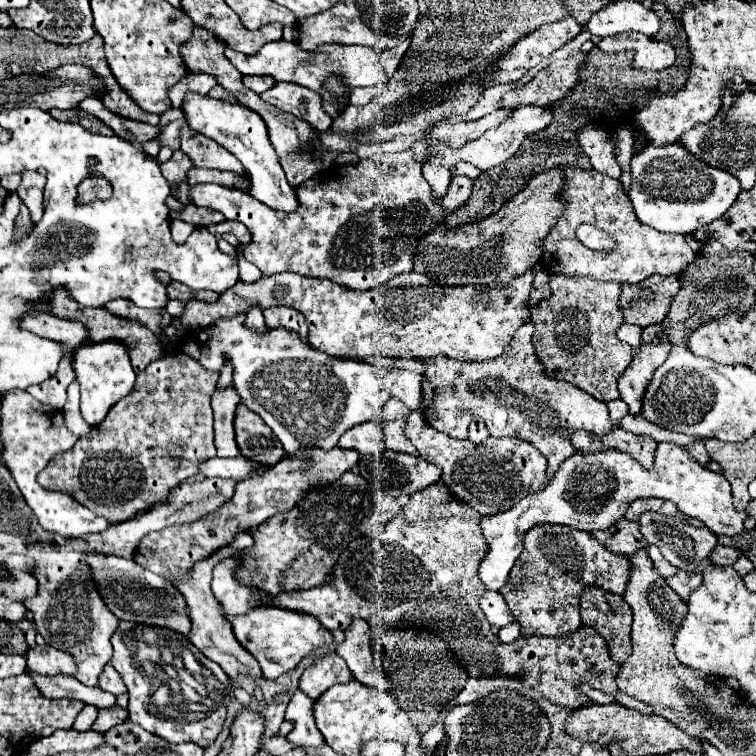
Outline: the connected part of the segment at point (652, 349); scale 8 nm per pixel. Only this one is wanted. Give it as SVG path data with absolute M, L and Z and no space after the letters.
M654 339L652 343L636 351L630 367L624 371L624 375L620 375L618 379L620 399L628 405L630 415L642 413L642 397L646 393L646 387L650 385L656 367L660 367L666 361L670 353L668 349L670 349L668 339Z

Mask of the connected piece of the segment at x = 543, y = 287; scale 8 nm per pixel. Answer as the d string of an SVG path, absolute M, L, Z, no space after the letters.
M536 271L534 275L534 283L532 283L532 293L530 293L530 301L528 305L534 305L542 299L546 299L550 295L550 285L548 285L548 275L546 271Z

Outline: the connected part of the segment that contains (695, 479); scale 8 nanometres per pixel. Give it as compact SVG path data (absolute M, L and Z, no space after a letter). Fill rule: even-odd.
M658 443L651 469L644 469L628 453L620 453L614 449L596 453L578 451L560 465L556 477L550 481L550 485L546 485L542 493L526 495L512 509L484 517L480 521L482 533L488 541L488 555L480 565L480 579L488 589L500 591L500 587L508 581L512 565L522 553L524 535L532 527L542 523L560 523L580 531L606 529L614 525L620 517L624 517L628 505L638 497L670 499L680 513L702 521L714 535L734 537L744 529L744 521L748 515L734 509L728 489L730 483L724 475L702 467L694 457L688 455L684 447L674 443ZM718 497L724 501L724 511L718 511Z

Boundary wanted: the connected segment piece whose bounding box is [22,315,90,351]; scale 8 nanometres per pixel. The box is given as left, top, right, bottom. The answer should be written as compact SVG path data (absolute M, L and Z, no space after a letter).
M32 315L22 321L22 327L40 337L62 343L64 351L74 351L80 343L90 343L88 329L78 321L66 321L52 315Z

